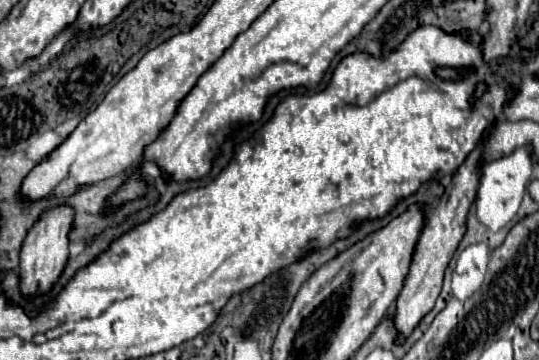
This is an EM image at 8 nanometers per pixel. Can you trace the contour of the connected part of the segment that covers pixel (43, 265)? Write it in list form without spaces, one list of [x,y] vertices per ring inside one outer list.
[[[57,205],[55,209],[49,209],[43,213],[37,223],[29,229],[23,247],[21,247],[21,291],[23,295],[37,295],[37,293],[49,293],[53,283],[59,279],[65,261],[69,257],[69,233],[73,229],[75,209],[71,205]]]

